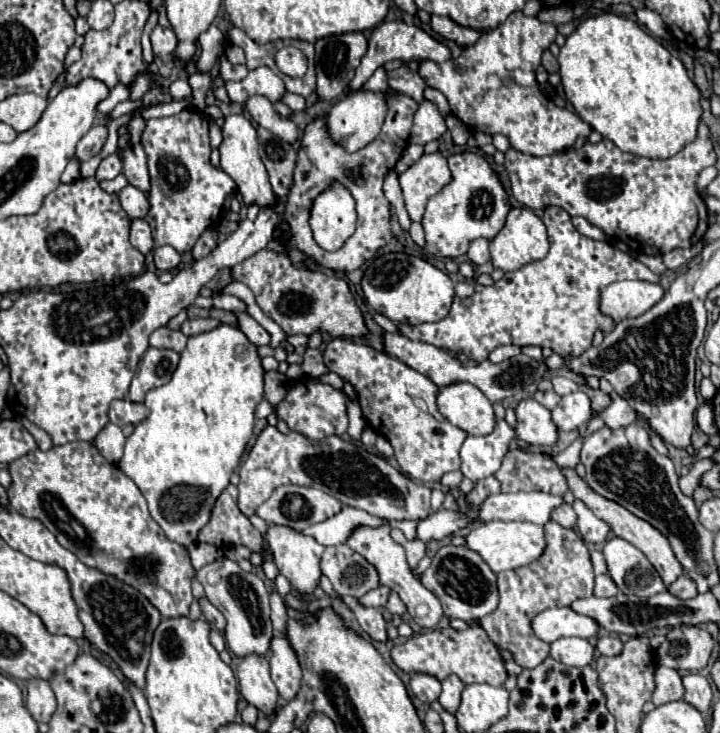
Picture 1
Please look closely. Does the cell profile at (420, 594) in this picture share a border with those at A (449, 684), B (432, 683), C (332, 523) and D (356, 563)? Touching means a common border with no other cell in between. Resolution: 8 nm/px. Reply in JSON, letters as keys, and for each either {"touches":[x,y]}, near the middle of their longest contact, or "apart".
{"A":"apart","B":"apart","C":{"touches":[365,524]},"D":{"touches":[365,560]}}

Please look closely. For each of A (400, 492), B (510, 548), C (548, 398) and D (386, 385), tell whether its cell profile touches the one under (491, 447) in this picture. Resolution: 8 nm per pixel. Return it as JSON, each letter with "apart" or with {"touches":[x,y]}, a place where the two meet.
{"A":"apart","B":"apart","C":"apart","D":{"touches":[459,453]}}

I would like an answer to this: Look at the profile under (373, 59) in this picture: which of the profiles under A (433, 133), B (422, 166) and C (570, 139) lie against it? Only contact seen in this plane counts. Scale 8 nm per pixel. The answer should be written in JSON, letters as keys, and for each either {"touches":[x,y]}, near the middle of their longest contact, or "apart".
{"A":"apart","B":"apart","C":{"touches":[435,61]}}

